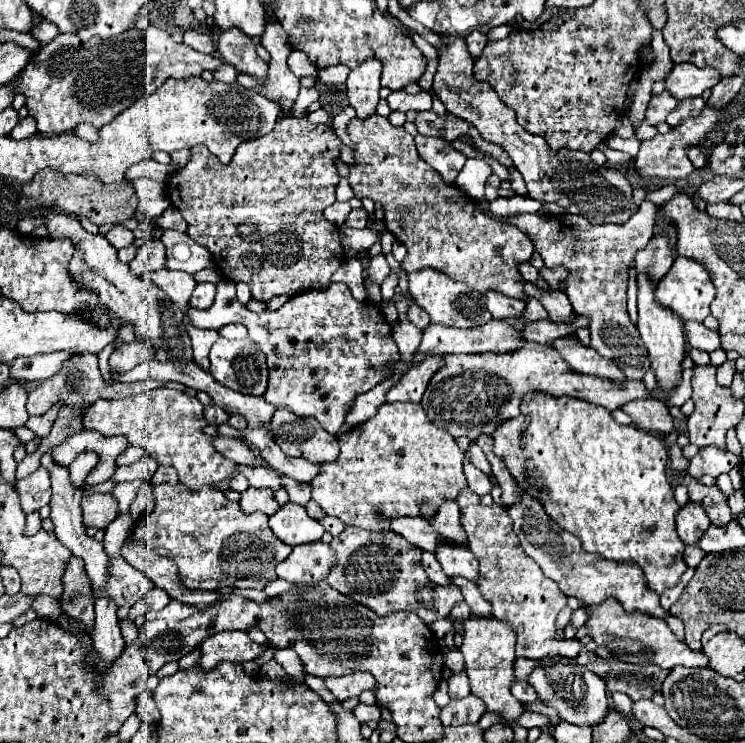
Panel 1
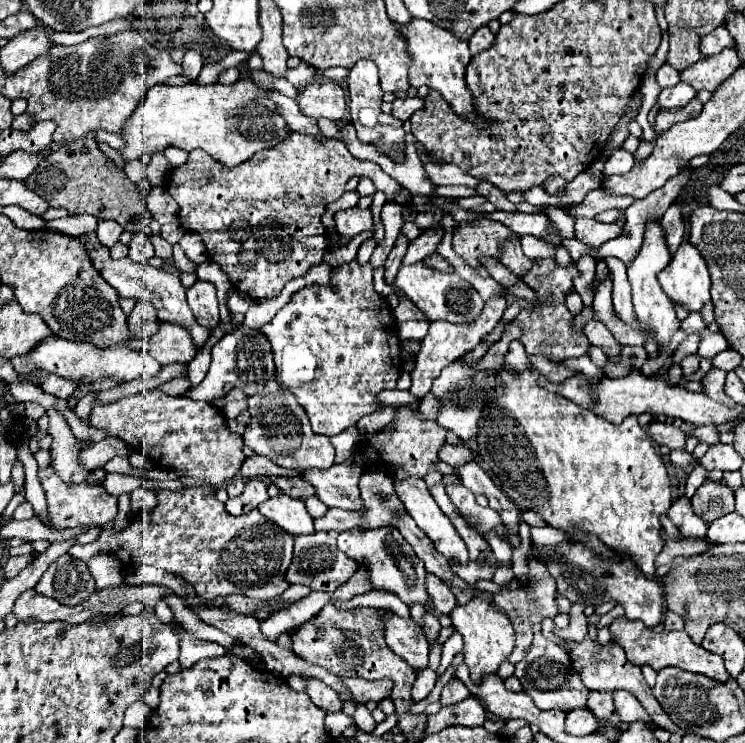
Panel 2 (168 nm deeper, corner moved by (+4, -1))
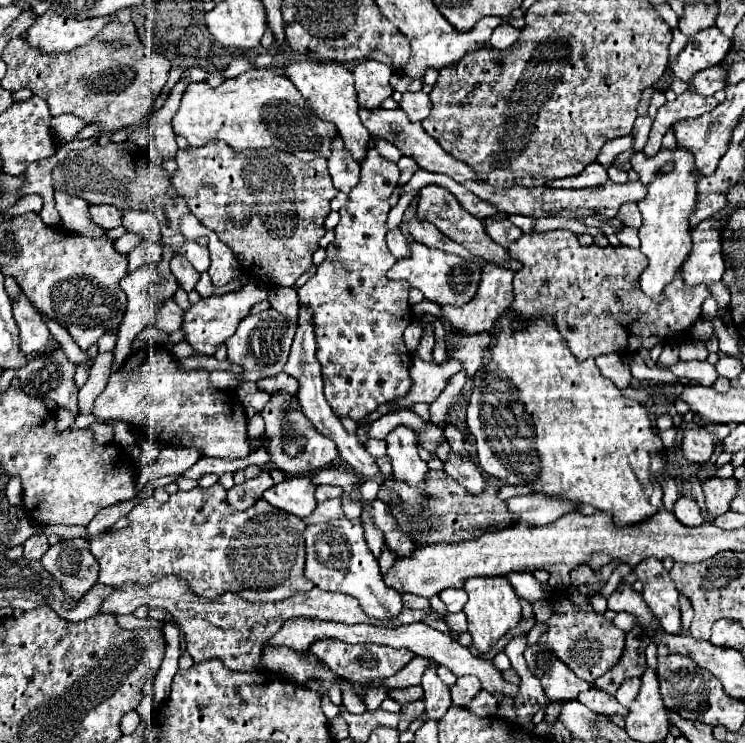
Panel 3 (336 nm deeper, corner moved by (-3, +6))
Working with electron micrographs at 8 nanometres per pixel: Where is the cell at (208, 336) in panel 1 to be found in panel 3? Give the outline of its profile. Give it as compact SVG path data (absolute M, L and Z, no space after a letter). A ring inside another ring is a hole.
M55 192L55 202L57 202L57 210L61 214L61 224L67 230L77 232L77 234L83 234L83 236L89 236L93 240L107 238L105 230L91 220L89 204L85 200L75 198L75 196L69 196L69 194Z

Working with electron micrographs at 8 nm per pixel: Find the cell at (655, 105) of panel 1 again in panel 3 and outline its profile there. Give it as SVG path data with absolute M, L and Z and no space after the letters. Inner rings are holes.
M717 66L697 72L689 82L689 90L693 90L695 94L703 94L703 96L713 96L717 90L723 90L723 88L725 88L723 70L719 70Z

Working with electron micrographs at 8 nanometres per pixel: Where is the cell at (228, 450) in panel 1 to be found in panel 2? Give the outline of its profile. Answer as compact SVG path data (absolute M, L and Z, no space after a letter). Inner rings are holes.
M274 477L272 483L276 483L276 485L282 489L282 493L286 493L286 495L290 495L290 497L294 497L294 499L302 499L302 501L304 501L304 499L308 499L308 497L314 495L312 485L308 485L308 481L304 481L304 479L300 479L300 477L292 477L292 479Z

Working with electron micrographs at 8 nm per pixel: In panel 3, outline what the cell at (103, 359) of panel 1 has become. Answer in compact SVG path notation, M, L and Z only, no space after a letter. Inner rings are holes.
M141 242L127 258L129 258L127 272L135 272L135 268L139 268L147 262L159 262L161 260L161 246L155 246L153 242Z

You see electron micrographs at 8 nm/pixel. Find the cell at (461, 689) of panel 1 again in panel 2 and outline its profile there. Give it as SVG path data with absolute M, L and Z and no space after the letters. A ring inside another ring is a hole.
M450 679L450 681L444 685L444 689L442 689L440 703L442 703L442 705L454 705L454 703L464 701L468 695L470 695L470 691L466 689L466 685L462 685L462 683L456 681L456 679Z

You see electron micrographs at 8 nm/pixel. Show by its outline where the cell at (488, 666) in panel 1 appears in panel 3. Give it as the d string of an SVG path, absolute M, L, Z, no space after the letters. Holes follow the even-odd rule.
M469 578L463 586L469 594L469 600L463 608L469 622L469 632L473 636L473 646L477 648L479 656L485 656L489 650L497 646L497 642L513 630L521 620L521 606L513 586L505 578Z

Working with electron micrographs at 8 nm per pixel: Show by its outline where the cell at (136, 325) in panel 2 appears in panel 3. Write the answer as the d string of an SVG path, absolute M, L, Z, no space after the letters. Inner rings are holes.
M167 298L159 310L157 310L157 316L155 316L155 322L153 326L159 330L159 332L165 332L165 334L171 334L175 330L181 328L181 320L183 320L183 310L171 300Z

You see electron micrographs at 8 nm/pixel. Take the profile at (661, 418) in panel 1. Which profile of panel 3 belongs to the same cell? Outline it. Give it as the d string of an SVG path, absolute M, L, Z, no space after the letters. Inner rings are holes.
M701 426L701 428L675 428L675 430L683 436L681 450L689 462L697 464L709 462L715 448L715 436L707 428Z

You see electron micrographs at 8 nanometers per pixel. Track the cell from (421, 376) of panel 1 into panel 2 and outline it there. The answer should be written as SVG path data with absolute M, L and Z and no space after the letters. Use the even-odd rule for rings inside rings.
M492 297L492 301L484 303L484 309L482 309L480 317L476 317L476 321L472 321L468 325L456 325L456 323L448 323L448 321L432 321L430 329L428 329L428 335L422 339L422 349L416 355L414 371L410 373L412 375L410 393L414 393L416 397L422 399L430 391L434 379L440 375L440 371L446 365L450 365L452 361L462 357L466 351L474 349L482 341L482 337L498 325L498 321L502 319L506 307L508 307L508 301L504 301L504 297Z

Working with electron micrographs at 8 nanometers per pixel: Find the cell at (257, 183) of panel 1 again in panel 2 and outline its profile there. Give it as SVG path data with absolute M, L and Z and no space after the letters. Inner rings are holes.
M290 131L286 141L276 147L256 153L252 159L240 163L238 167L224 167L214 161L208 153L196 149L188 155L188 161L176 167L168 181L168 193L180 205L180 223L186 231L194 231L202 237L208 257L216 261L228 275L234 289L246 293L252 299L276 297L282 287L294 279L302 277L312 265L322 263L324 249L328 241L324 239L324 225L320 221L326 205L336 201L344 193L344 185L350 177L370 177L380 191L386 193L388 201L394 199L400 185L376 163L358 161L352 157L348 147L336 139L316 139L312 135L300 135Z

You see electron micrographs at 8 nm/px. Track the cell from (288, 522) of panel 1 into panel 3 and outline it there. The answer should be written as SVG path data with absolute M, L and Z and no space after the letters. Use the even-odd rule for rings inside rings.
M301 476L301 478L289 478L281 484L275 484L263 494L263 498L271 506L287 514L293 514L297 518L307 518L313 514L317 506L313 494L315 494L315 484L307 482L307 476Z

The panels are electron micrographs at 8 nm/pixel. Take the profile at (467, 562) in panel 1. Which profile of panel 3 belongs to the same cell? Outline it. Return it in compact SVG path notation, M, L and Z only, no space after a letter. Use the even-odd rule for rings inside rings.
M397 426L385 438L387 456L391 458L393 478L405 482L407 486L425 488L425 476L429 472L427 462L417 454L417 436L409 426Z

